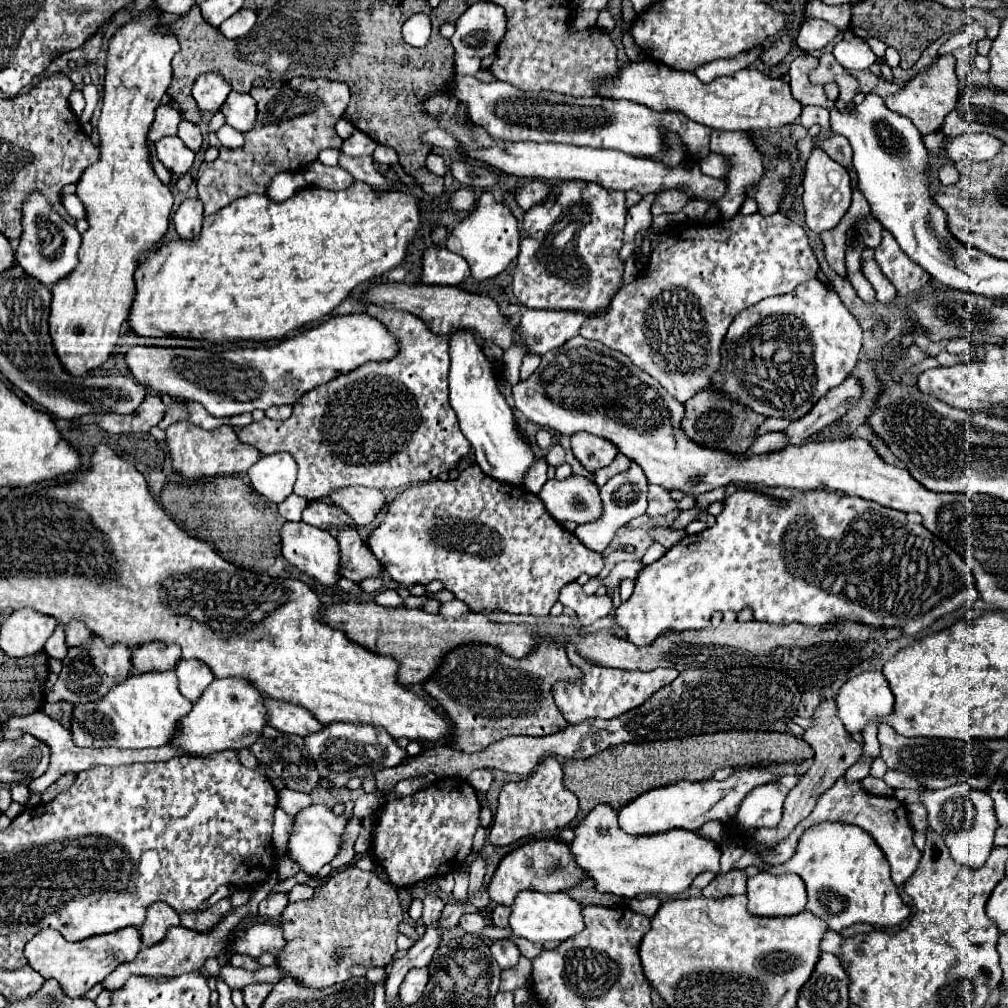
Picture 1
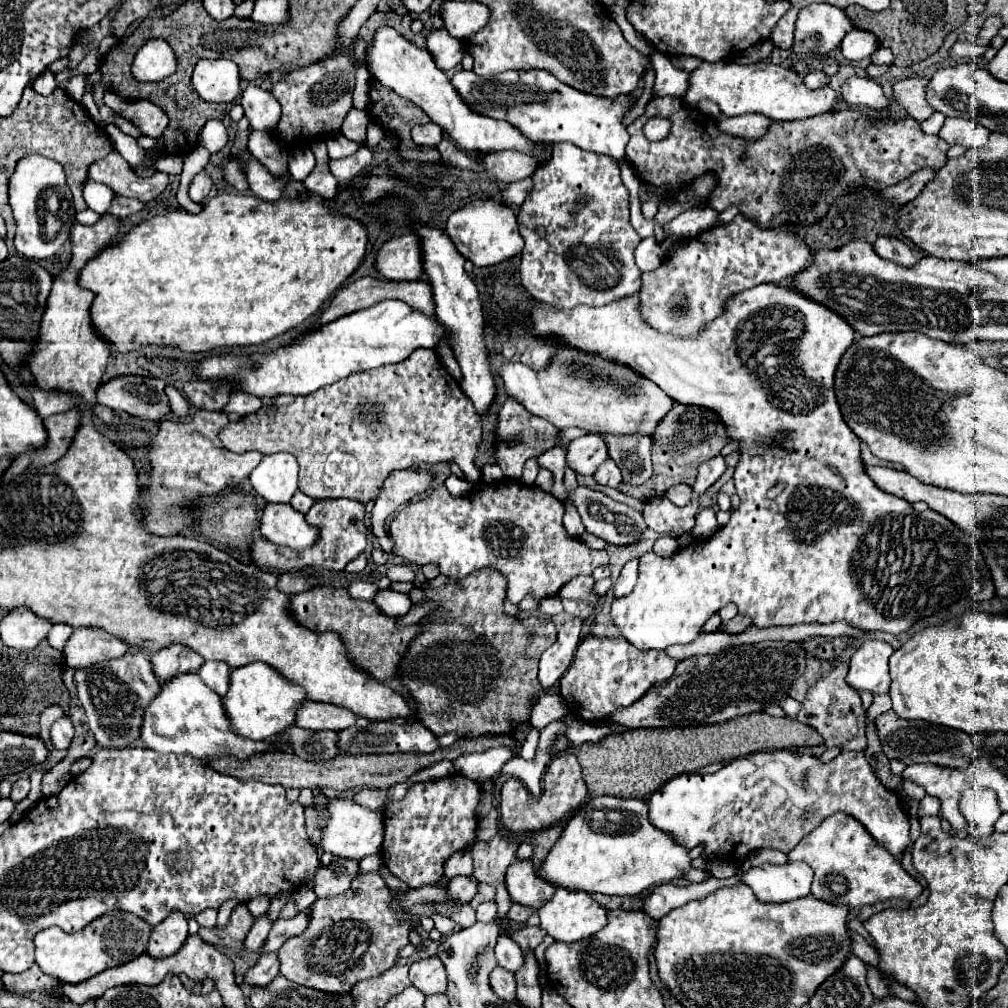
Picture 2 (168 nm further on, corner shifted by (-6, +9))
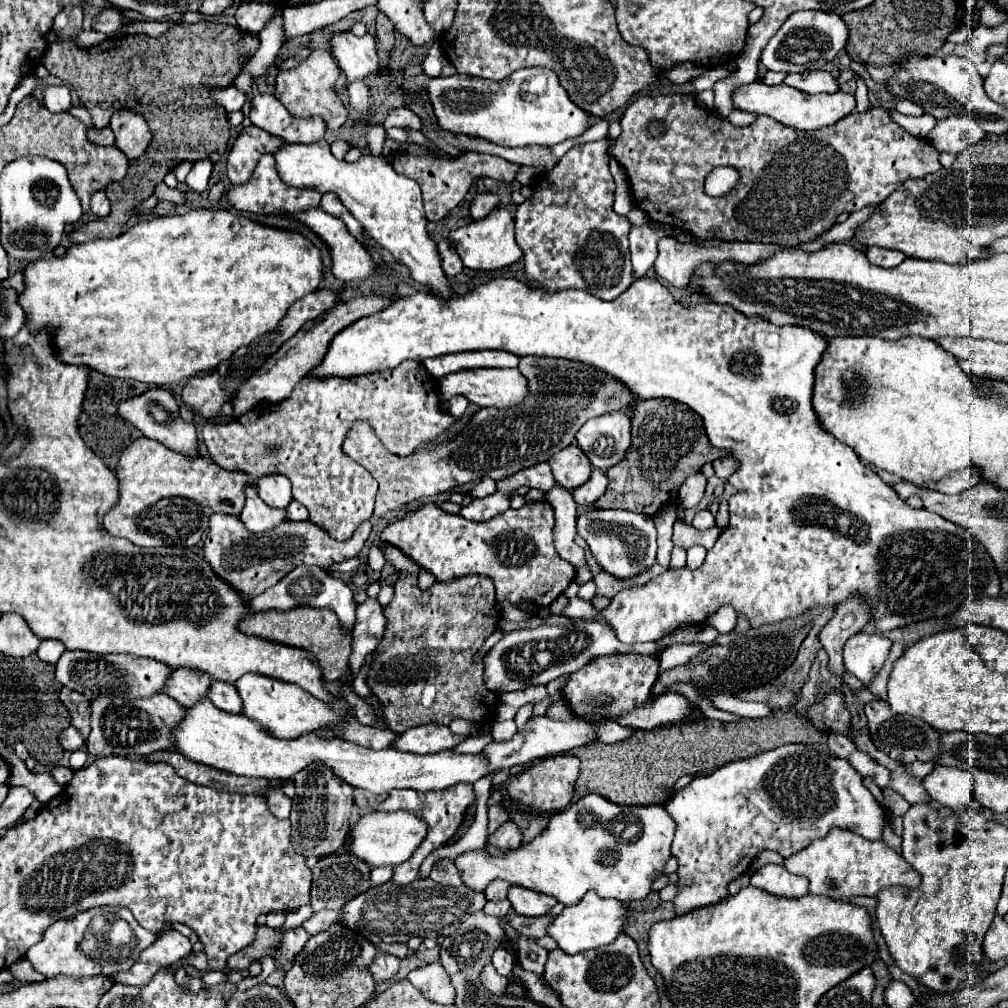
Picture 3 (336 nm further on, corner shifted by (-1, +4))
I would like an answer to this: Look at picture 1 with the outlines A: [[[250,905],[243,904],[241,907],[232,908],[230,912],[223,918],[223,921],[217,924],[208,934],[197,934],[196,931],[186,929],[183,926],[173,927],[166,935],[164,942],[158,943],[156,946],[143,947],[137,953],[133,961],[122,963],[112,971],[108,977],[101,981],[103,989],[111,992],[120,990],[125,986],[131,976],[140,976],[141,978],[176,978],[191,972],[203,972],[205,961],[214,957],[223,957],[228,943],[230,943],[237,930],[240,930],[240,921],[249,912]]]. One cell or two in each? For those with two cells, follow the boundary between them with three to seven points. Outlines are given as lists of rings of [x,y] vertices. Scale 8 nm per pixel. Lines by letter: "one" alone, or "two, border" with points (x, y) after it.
A: one

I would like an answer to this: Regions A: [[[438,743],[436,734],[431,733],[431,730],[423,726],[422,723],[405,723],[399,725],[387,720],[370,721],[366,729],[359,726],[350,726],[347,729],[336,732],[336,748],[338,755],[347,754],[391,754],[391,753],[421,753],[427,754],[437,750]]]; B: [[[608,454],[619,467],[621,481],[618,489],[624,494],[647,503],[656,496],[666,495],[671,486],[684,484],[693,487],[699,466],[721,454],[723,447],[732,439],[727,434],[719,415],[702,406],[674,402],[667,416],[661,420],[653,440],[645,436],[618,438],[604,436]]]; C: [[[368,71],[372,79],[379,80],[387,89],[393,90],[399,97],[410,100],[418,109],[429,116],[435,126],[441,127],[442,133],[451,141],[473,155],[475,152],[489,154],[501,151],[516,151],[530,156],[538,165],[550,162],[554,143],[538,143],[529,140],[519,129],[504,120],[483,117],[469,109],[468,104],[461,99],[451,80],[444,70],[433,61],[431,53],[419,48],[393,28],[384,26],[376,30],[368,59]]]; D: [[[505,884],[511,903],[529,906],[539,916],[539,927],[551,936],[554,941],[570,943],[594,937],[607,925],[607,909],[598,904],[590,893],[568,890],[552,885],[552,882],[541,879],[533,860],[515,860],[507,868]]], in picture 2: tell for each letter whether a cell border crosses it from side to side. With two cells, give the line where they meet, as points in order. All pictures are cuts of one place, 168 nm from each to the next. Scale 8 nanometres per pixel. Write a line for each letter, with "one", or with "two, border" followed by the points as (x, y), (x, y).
A: one
B: two, border (653, 440), (650, 447), (651, 475), (640, 485), (630, 485), (621, 480)
C: one
D: two, border (556, 887), (550, 898), (534, 909)

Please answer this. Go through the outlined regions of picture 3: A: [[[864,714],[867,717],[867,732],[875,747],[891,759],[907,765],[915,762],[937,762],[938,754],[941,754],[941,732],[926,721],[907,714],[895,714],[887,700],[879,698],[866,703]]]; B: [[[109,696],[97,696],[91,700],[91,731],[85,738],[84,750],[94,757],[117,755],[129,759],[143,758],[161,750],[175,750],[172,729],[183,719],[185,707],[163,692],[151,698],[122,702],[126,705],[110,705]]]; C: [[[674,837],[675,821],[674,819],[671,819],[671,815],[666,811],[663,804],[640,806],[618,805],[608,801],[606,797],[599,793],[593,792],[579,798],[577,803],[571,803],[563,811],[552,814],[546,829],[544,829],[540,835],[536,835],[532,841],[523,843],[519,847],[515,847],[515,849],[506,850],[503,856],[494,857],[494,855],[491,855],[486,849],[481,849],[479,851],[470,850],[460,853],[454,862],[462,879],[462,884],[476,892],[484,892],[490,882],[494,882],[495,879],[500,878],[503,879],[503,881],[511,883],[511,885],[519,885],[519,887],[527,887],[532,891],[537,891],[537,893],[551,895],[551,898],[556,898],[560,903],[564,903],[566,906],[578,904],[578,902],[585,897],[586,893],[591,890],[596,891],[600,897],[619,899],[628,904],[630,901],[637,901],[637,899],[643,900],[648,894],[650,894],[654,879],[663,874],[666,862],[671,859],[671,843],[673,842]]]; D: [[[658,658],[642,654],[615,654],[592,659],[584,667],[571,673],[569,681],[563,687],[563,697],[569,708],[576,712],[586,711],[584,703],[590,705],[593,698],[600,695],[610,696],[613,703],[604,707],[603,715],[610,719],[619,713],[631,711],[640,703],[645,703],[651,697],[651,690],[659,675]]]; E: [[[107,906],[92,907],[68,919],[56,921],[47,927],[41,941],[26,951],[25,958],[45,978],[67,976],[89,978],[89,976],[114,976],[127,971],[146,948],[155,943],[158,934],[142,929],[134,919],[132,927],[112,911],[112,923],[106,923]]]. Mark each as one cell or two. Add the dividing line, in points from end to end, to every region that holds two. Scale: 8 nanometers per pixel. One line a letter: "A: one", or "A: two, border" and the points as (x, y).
A: one
B: one
C: one
D: one
E: one

